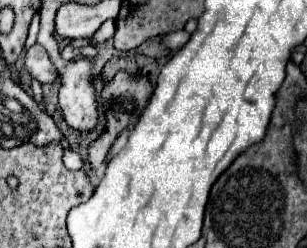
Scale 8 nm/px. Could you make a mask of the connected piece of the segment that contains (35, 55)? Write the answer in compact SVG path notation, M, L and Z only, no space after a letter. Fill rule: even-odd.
M32 45L28 51L26 51L26 59L24 59L24 65L26 69L30 71L32 77L36 77L40 83L56 83L58 81L58 71L56 67L52 65L46 49L42 45Z

